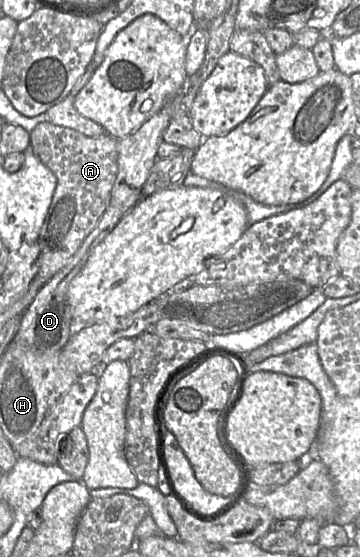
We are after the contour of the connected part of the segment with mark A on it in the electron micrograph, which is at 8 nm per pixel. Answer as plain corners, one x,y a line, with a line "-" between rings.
44,121
30,133
30,148
54,173
57,187
37,239
41,249
41,264
37,275
24,292
25,307
70,260
95,228
109,206
118,172
118,139
107,133
88,137
74,129

